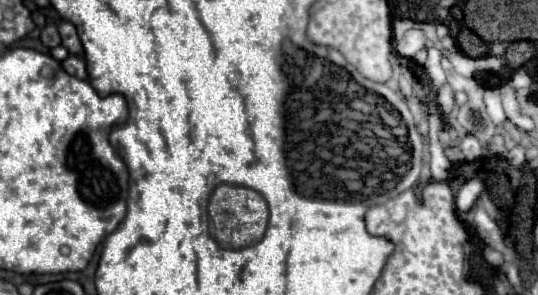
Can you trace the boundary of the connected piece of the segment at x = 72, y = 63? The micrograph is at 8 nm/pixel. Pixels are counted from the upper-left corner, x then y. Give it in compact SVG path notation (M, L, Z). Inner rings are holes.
M70 55L66 61L62 61L62 67L64 67L70 75L74 75L74 77L78 77L78 79L88 79L88 73L86 73L86 61L84 61L82 57Z

